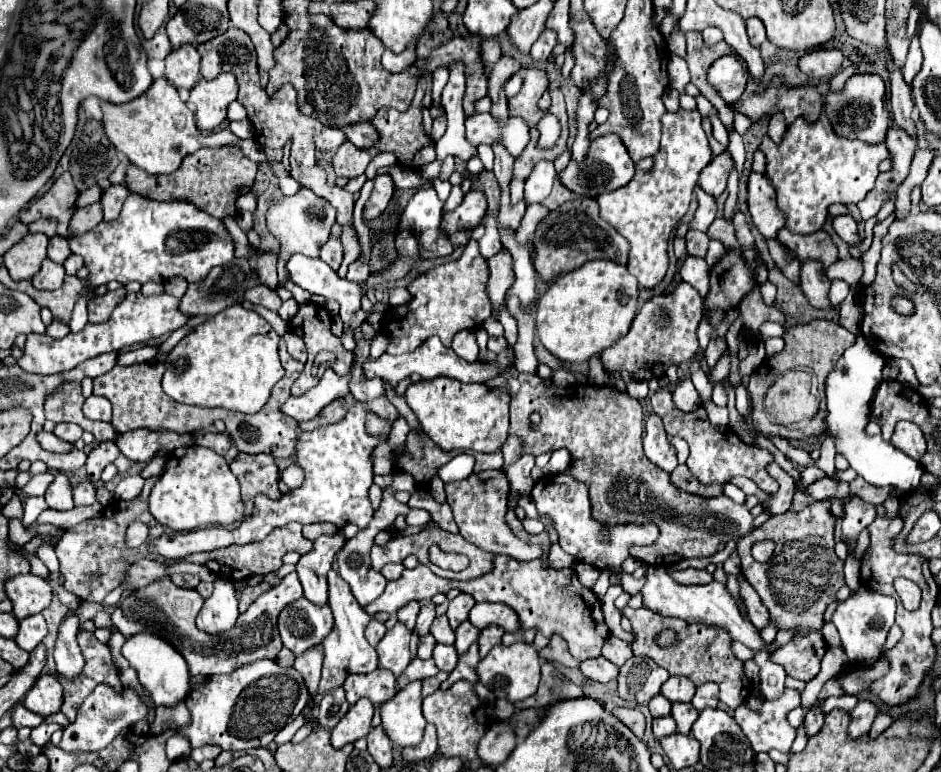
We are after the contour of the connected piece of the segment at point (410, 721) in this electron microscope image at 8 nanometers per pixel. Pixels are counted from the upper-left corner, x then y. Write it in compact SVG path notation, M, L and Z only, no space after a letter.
M421 682L407 684L395 698L387 700L381 708L383 728L393 744L405 748L421 742L421 734L425 732L427 720L421 714Z

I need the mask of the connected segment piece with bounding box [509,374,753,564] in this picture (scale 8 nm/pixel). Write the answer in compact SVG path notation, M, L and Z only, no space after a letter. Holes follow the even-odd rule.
M519 374L519 382L521 392L511 398L509 434L523 436L525 452L541 454L567 448L571 452L569 474L589 486L593 516L599 522L607 526L655 522L661 528L661 536L655 544L631 548L633 558L645 564L657 564L659 556L713 556L721 542L737 540L751 530L753 516L745 504L737 504L727 496L701 498L687 494L675 488L669 482L669 474L643 454L643 406L639 400L611 388L599 390L591 384L547 388L541 378L533 374ZM531 412L541 414L541 424L537 428L529 426Z

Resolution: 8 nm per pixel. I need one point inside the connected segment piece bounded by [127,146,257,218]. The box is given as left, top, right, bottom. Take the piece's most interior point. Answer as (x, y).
(209, 178)

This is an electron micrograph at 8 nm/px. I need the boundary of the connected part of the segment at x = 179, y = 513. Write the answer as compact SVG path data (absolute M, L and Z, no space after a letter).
M189 446L169 454L167 468L151 490L149 512L157 522L175 532L191 532L195 528L241 522L245 518L245 502L241 498L241 486L231 474L227 460L211 448Z

